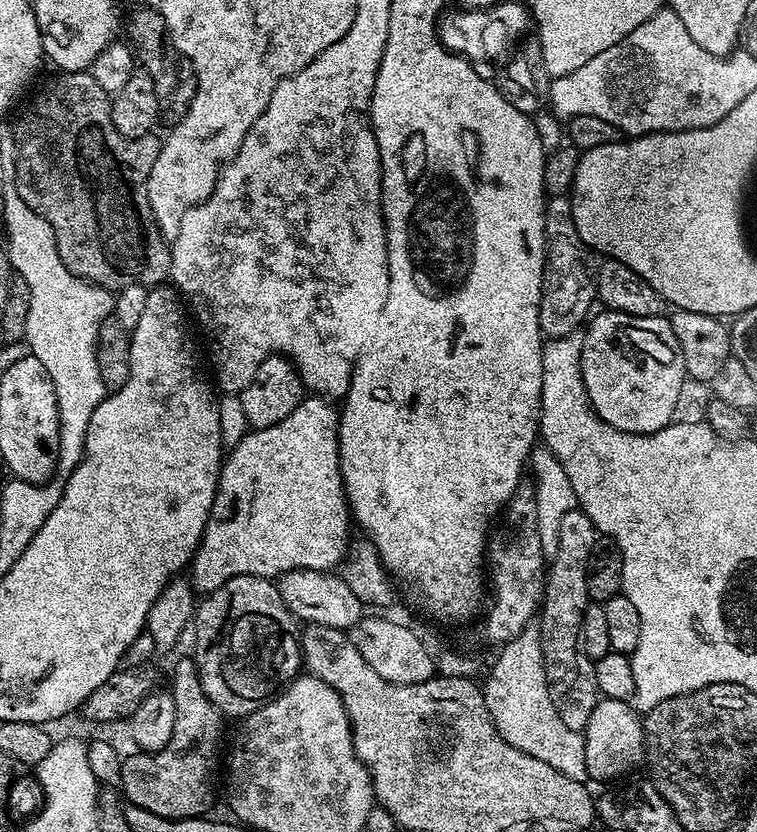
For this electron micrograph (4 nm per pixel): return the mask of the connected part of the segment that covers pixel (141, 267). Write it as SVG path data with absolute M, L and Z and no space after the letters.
M57 71L44 84L44 89L32 100L32 105L20 116L20 121L15 121L14 131L16 133L16 145L18 146L18 162L16 163L16 181L18 182L18 194L22 194L22 202L34 210L46 222L50 222L50 230L54 230L56 249L62 258L62 262L75 275L92 284L97 284L109 290L119 290L126 286L142 284L145 286L160 286L169 279L172 271L172 254L169 241L158 230L154 214L150 210L148 201L148 175L154 166L154 162L160 153L162 143L161 137L156 134L149 134L142 138L126 138L118 134L118 130L112 121L112 102L109 93L94 82L91 71L83 72L61 72Z

